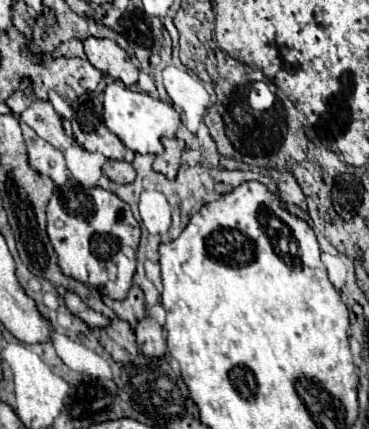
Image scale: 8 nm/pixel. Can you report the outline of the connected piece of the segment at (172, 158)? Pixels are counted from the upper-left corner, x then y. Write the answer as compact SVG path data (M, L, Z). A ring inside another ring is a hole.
M162 138L162 144L164 144L164 152L156 156L154 160L154 170L156 172L162 172L168 180L172 180L182 164L182 148L184 148L184 142L178 140L178 138Z

